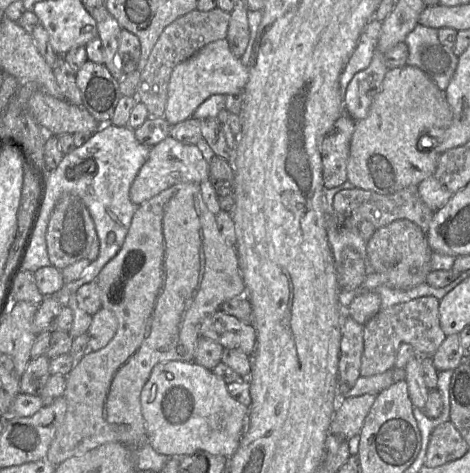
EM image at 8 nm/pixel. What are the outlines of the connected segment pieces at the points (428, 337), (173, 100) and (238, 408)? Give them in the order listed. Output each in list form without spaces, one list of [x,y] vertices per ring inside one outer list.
[[[432,296],[417,298],[380,310],[364,325],[364,349],[360,376],[369,377],[395,368],[401,344],[410,344],[417,356],[433,356],[446,338],[439,321],[439,300]]]
[[[226,39],[213,41],[172,70],[168,83],[164,118],[171,125],[187,120],[211,95],[242,92],[247,81],[248,66],[231,52],[228,41]]]
[[[195,362],[156,364],[140,394],[147,443],[159,454],[183,456],[196,452],[232,456],[247,431],[249,408],[228,393],[225,381]]]

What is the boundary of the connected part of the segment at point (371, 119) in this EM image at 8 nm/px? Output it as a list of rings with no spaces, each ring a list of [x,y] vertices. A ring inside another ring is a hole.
[[[410,65],[389,69],[367,117],[355,121],[347,161],[347,181],[355,188],[379,194],[391,194],[411,185],[419,185],[435,172],[441,155],[432,147],[423,151],[420,148],[420,137],[429,130],[444,130],[451,125],[452,120],[453,113],[446,100],[445,91],[440,90],[425,72]]]

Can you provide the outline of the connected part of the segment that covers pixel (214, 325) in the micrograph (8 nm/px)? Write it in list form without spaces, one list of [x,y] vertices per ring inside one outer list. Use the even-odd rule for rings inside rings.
[[[217,310],[205,317],[198,326],[200,338],[206,338],[219,343],[226,349],[237,349],[251,356],[256,347],[256,330],[252,323],[242,322],[234,316]]]

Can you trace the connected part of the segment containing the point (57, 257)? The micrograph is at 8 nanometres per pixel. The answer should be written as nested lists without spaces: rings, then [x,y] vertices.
[[[63,194],[57,201],[49,217],[45,239],[49,261],[59,270],[83,258],[93,261],[99,253],[99,240],[92,217],[83,201],[73,194]]]

